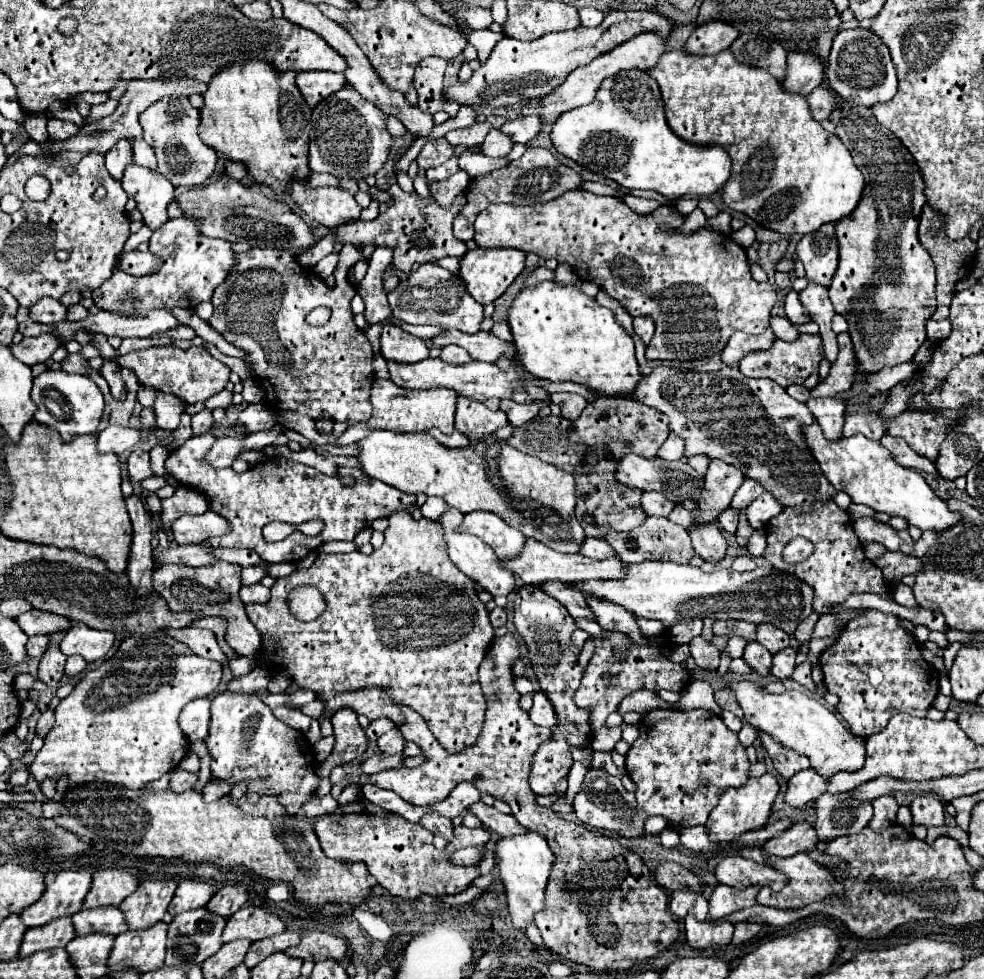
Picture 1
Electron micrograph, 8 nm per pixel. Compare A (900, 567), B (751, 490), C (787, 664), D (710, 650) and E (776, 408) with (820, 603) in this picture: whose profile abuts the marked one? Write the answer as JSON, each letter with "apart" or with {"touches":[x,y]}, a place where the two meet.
{"A":{"touches":[882,573]},"B":"apart","C":"apart","D":"apart","E":{"touches":[810,507]}}

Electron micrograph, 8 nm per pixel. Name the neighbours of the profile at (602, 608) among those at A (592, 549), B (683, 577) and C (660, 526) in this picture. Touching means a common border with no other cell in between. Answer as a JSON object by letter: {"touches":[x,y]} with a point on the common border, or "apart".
{"A":"apart","B":{"touches":[611,601]},"C":"apart"}

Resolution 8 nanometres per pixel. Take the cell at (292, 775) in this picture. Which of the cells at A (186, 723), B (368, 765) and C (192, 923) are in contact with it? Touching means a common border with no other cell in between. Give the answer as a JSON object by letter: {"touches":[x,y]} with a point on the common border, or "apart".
{"A":{"touches":[209,719]},"B":"apart","C":"apart"}

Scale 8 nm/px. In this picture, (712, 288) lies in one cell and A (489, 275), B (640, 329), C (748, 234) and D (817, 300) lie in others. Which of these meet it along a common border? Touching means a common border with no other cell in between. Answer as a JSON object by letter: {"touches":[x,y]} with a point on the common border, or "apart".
{"A":{"touches":[503,247]},"B":{"touches":[654,324]},"C":{"touches":[739,243]},"D":"apart"}

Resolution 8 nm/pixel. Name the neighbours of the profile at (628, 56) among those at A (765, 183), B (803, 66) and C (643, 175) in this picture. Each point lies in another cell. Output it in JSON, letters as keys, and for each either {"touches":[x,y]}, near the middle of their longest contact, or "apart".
{"A":{"touches":[658,61]},"B":"apart","C":{"touches":[598,89]}}

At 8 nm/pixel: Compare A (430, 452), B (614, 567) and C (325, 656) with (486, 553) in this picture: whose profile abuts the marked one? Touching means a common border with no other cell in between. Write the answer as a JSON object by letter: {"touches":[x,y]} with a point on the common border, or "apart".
{"A":{"touches":[457,509]},"B":{"touches":[508,568]},"C":{"touches":[451,559]}}

